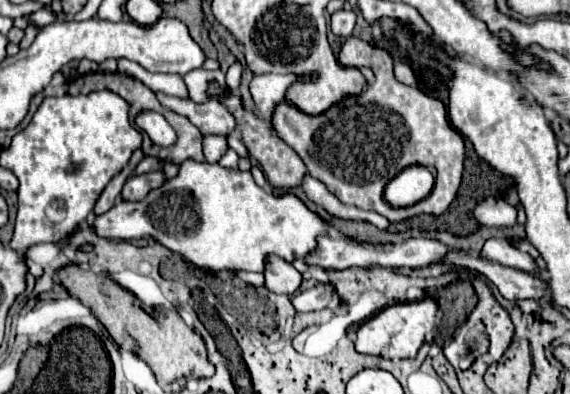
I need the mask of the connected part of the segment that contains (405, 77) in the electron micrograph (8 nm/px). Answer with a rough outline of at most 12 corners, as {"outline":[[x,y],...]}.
{"outline":[[398,62],[394,76],[408,86],[416,86],[412,68]]}

